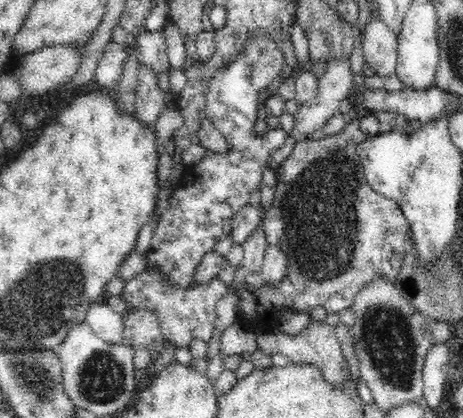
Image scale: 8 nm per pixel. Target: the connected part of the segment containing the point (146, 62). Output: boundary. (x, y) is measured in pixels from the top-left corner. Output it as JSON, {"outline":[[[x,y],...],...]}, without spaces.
{"outline":[[[162,29],[154,32],[141,30],[136,36],[135,54],[140,65],[150,67],[155,73],[168,71],[170,59]]]}

